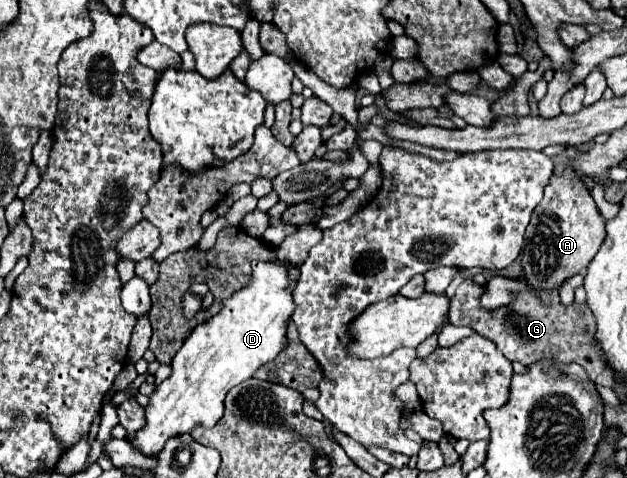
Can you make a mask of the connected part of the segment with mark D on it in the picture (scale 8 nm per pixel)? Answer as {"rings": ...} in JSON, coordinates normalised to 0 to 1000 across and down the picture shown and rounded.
{"rings":[[[482,471],[469,492],[456,496],[456,504],[447,517],[437,521],[443,546],[437,546],[437,550],[405,546],[402,550],[402,588],[399,588],[399,596],[376,609],[367,626],[357,630],[357,642],[354,642],[354,651],[348,659],[341,659],[335,672],[329,672],[329,676],[322,676],[322,680],[316,680],[309,688],[309,697],[297,709],[290,730],[274,751],[271,789],[262,801],[249,805],[246,822],[239,826],[239,839],[230,851],[230,877],[233,877],[230,893],[214,914],[201,910],[201,923],[207,923],[207,931],[217,944],[223,944],[226,952],[236,952],[236,956],[249,956],[258,944],[258,935],[265,931],[268,918],[293,910],[293,906],[306,906],[313,889],[322,889],[329,897],[341,893],[351,881],[351,872],[357,868],[357,831],[360,831],[360,822],[370,810],[376,810],[380,801],[399,793],[411,768],[434,755],[456,726],[456,667],[463,667],[463,659],[469,651],[466,605],[469,605],[472,588],[459,584],[453,550],[463,546],[466,554],[478,559],[488,546],[494,517],[501,517],[510,500],[514,500],[510,479],[504,479],[501,471]]]}

